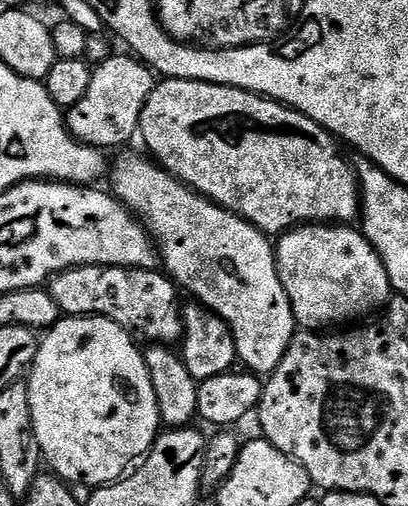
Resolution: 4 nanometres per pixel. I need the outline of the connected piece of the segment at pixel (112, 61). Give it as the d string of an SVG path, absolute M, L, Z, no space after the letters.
M114 53L106 61L95 64L86 97L82 97L78 105L67 108L68 134L86 147L124 149L132 138L137 138L146 97L150 97L158 79L147 63L141 63L131 54L123 54Z

